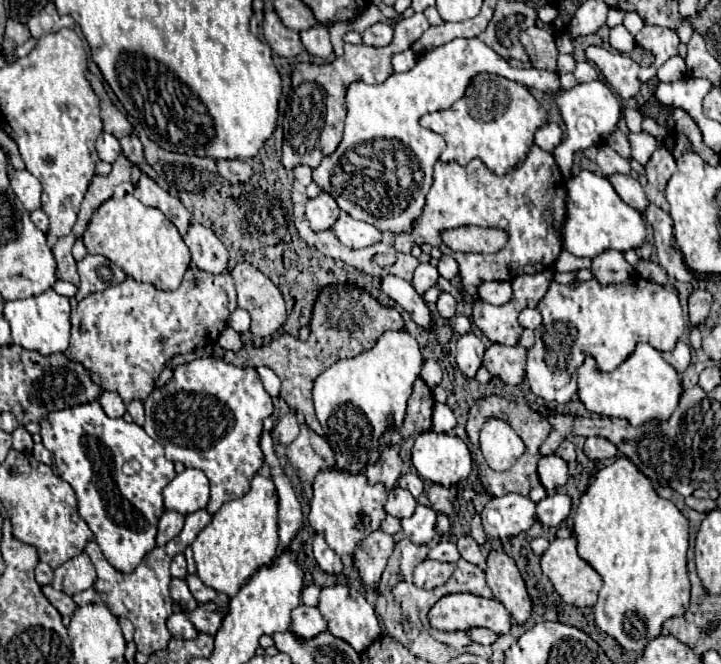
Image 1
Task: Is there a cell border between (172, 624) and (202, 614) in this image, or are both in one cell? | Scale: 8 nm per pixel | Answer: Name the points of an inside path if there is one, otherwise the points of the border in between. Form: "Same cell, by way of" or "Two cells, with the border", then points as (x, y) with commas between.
Two cells, with the border (175, 611), (182, 611), (185, 615), (187, 615), (189, 621), (193, 623), (195, 629), (198, 631), (198, 634)

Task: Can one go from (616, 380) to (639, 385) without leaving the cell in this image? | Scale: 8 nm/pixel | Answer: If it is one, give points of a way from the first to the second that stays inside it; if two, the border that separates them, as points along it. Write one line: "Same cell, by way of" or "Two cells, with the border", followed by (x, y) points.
Same cell, by way of (626, 379)

